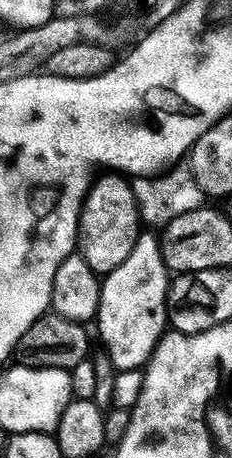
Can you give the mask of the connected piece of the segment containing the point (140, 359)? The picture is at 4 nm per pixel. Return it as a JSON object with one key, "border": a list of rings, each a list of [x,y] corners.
{"border":[[[147,232],[140,233],[138,240],[133,244],[133,252],[121,260],[117,268],[113,268],[101,282],[101,300],[99,301],[99,338],[103,341],[102,349],[107,358],[116,368],[116,371],[138,370],[146,367],[151,359],[151,353],[158,345],[168,329],[167,321],[167,287],[169,285],[169,271],[163,261],[163,247],[160,239]]]}

